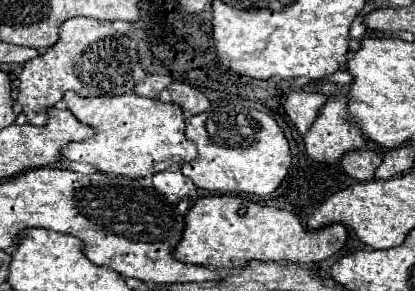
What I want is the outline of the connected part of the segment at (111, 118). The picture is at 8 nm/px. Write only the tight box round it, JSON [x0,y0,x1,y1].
[60,91,198,179]

